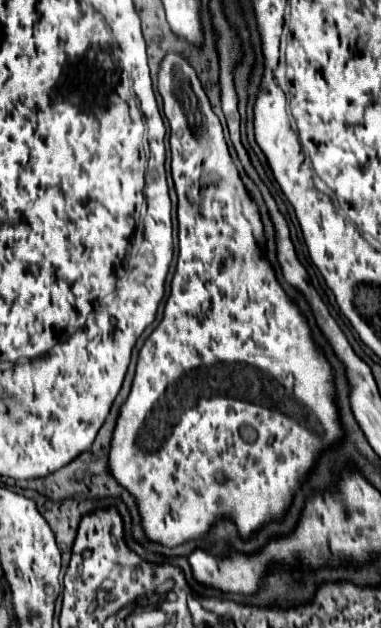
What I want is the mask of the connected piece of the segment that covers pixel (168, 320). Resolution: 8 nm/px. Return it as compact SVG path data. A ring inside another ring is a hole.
M168 52L158 70L158 92L164 100L164 114L170 124L170 148L172 148L172 178L178 194L178 262L176 272L170 284L170 296L164 306L164 320L156 326L156 330L146 338L136 366L136 376L132 384L132 392L122 406L120 420L116 422L114 446L110 450L110 472L138 502L138 510L142 514L142 526L150 540L158 540L166 546L178 546L188 540L196 540L208 532L208 528L222 516L230 514L238 526L238 534L248 538L256 528L264 526L270 520L284 516L290 506L292 494L298 488L298 480L306 474L322 448L328 448L334 440L342 436L342 426L338 420L336 404L334 404L334 384L332 370L312 340L308 322L300 314L300 310L288 300L282 286L276 282L272 266L262 256L264 230L260 222L260 214L256 204L250 200L242 180L238 178L238 170L228 152L220 120L210 108L210 102L202 90L202 84L190 66L190 62L176 54Z

